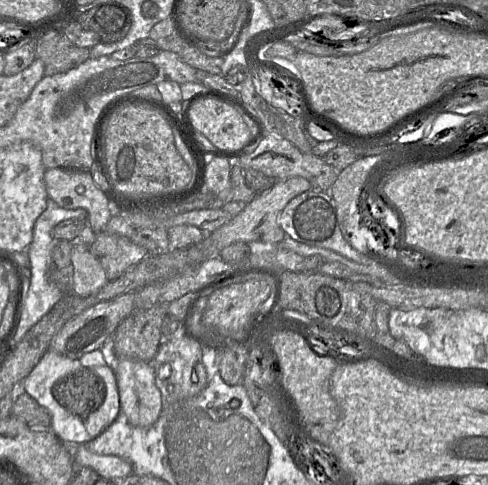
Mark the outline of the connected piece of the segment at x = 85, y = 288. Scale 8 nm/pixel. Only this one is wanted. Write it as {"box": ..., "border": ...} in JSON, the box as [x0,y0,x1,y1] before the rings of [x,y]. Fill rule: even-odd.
{"box":[71,242,108,296],"border":[[[73,242],[71,265],[74,270],[72,293],[75,295],[91,296],[108,282],[106,271],[90,251],[89,244]]]}

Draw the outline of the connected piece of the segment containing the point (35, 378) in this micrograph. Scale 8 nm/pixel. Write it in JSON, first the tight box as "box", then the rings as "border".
{"box":[24,349,121,443],"border":[[[101,349],[86,353],[80,359],[47,350],[25,378],[24,391],[50,412],[51,430],[61,441],[88,443],[103,433],[121,410],[116,375]]]}

